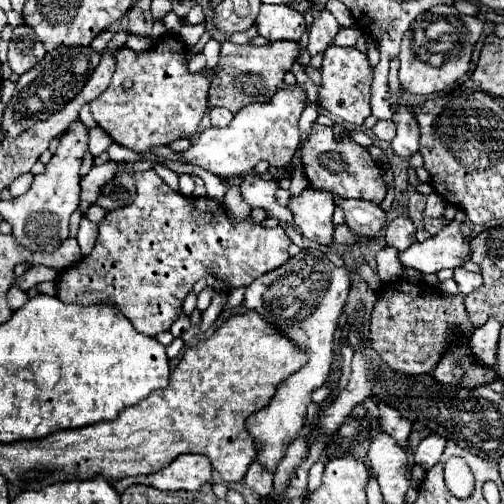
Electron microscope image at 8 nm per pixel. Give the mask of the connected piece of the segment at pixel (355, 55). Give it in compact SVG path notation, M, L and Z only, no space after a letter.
M330 46L324 52L324 62L320 68L322 82L318 86L318 106L324 108L332 118L360 126L370 116L370 84L372 68L366 54L356 48Z

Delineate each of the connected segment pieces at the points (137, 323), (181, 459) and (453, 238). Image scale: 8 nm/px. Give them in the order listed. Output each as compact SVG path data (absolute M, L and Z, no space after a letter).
M152 168L132 176L138 188L138 196L132 206L108 212L106 218L98 224L98 238L90 256L82 258L82 262L58 276L58 298L64 304L116 306L140 334L156 336L164 330L170 330L172 322L182 312L184 298L200 278L206 278L208 286L216 292L230 292L234 288L250 286L252 280L264 272L280 268L290 258L288 246L292 242L284 234L282 226L266 228L264 224L256 224L250 218L234 222L228 218L222 202L212 198L186 198L184 194L172 190L160 176L156 176Z
M184 454L178 456L172 464L162 468L160 472L148 476L128 476L126 480L116 480L112 486L118 494L122 494L132 484L146 484L158 490L198 490L202 484L210 482L212 466L206 456L200 454Z
M458 210L456 213L456 218L448 224L448 226L444 226L436 236L432 236L432 238L428 238L426 242L416 242L416 244L412 244L408 250L404 250L404 252L400 252L400 262L402 262L402 266L404 268L414 268L414 270L418 270L418 272L422 272L422 274L432 274L432 272L438 272L438 270L442 270L442 268L452 268L452 270L456 270L456 268L462 268L464 266L464 262L466 260L470 260L470 240L462 234L462 230L460 230L460 215L464 214L463 210Z

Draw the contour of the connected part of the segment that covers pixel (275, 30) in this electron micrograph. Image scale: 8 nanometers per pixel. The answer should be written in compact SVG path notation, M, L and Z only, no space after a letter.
M262 4L256 16L258 36L264 36L270 42L278 40L300 40L306 30L304 16L290 6Z

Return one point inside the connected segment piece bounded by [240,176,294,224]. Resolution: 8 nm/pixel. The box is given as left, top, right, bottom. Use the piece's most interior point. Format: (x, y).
(257, 192)

